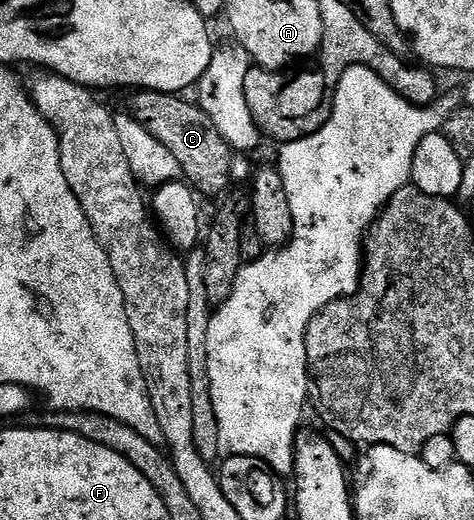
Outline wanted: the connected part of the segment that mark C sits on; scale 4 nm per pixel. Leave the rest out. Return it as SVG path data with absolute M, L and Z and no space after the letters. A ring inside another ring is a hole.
M135 90L130 99L129 114L180 161L180 169L185 182L199 196L218 195L222 197L227 194L231 186L230 164L232 150L224 137L216 131L216 126L209 120L208 115L201 110L197 102L189 103L186 97L168 91L143 91Z

